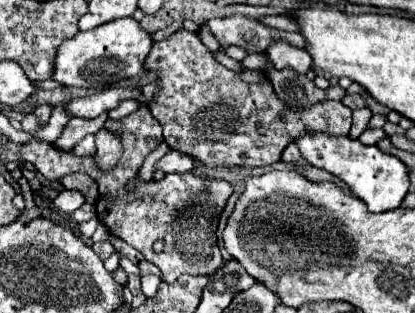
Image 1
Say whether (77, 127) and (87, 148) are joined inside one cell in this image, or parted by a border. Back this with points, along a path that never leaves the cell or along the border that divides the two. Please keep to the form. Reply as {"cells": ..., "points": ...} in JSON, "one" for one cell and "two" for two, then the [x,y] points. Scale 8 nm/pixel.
{"cells":"two","points":[[72,151],[72,148],[74,148],[74,146],[78,142],[80,142],[80,140],[82,140],[82,138],[85,138],[87,135],[95,135]]}

